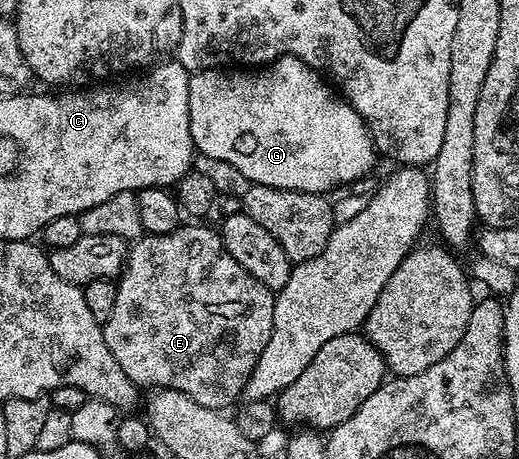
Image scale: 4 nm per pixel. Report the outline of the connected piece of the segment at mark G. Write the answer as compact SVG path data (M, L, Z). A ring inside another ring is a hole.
M281 55L259 69L197 71L189 74L188 88L193 148L208 159L229 163L249 184L324 195L339 183L352 183L362 178L378 159L376 146L362 117L338 97L321 72L293 55Z

